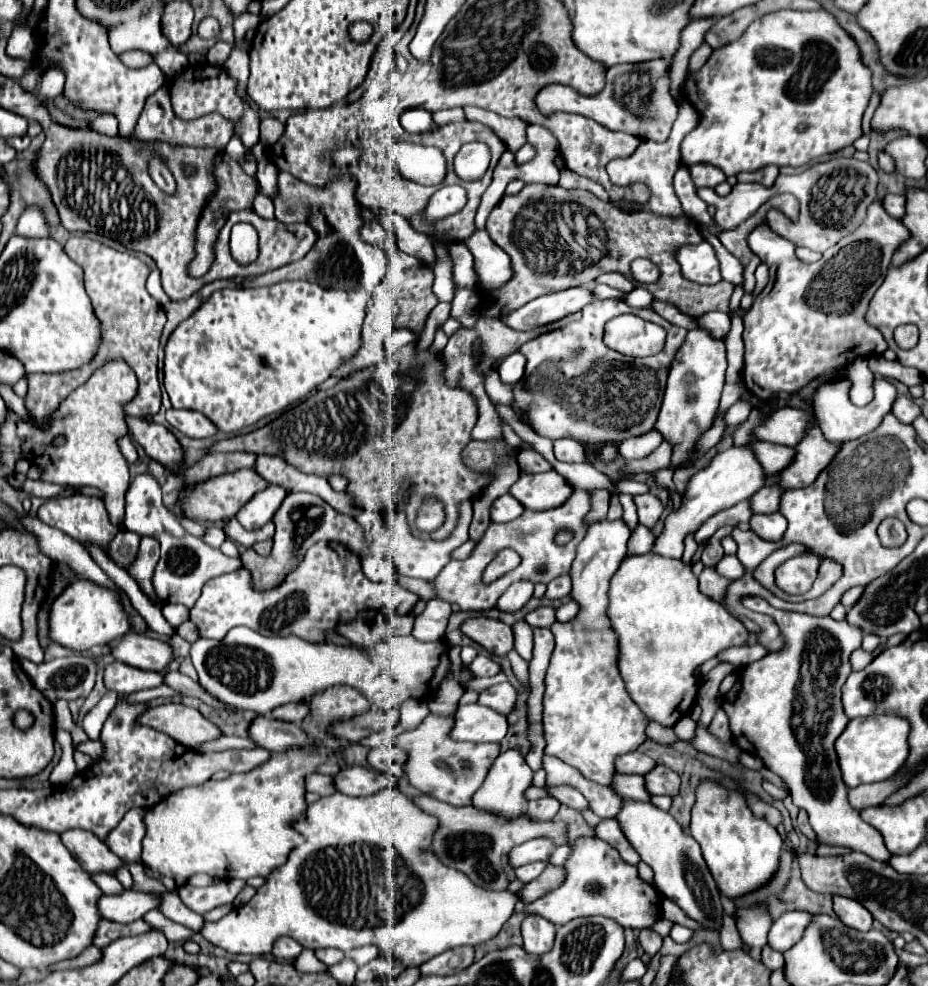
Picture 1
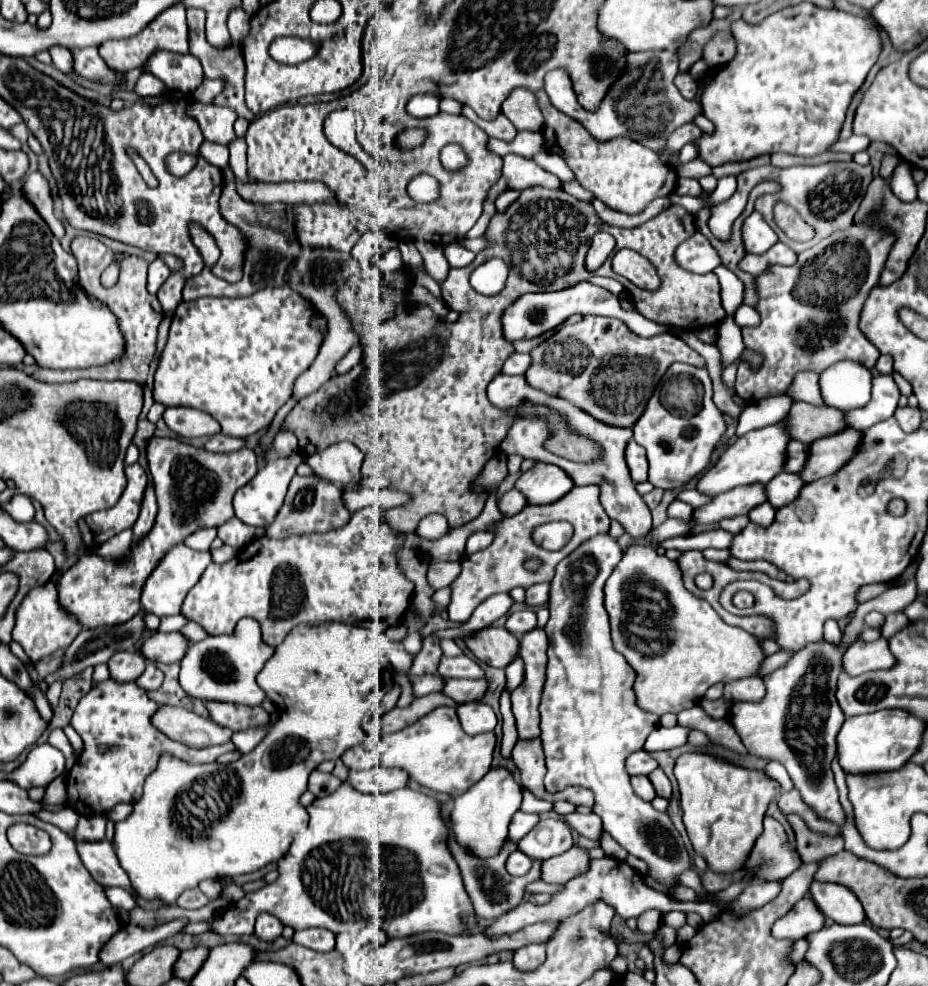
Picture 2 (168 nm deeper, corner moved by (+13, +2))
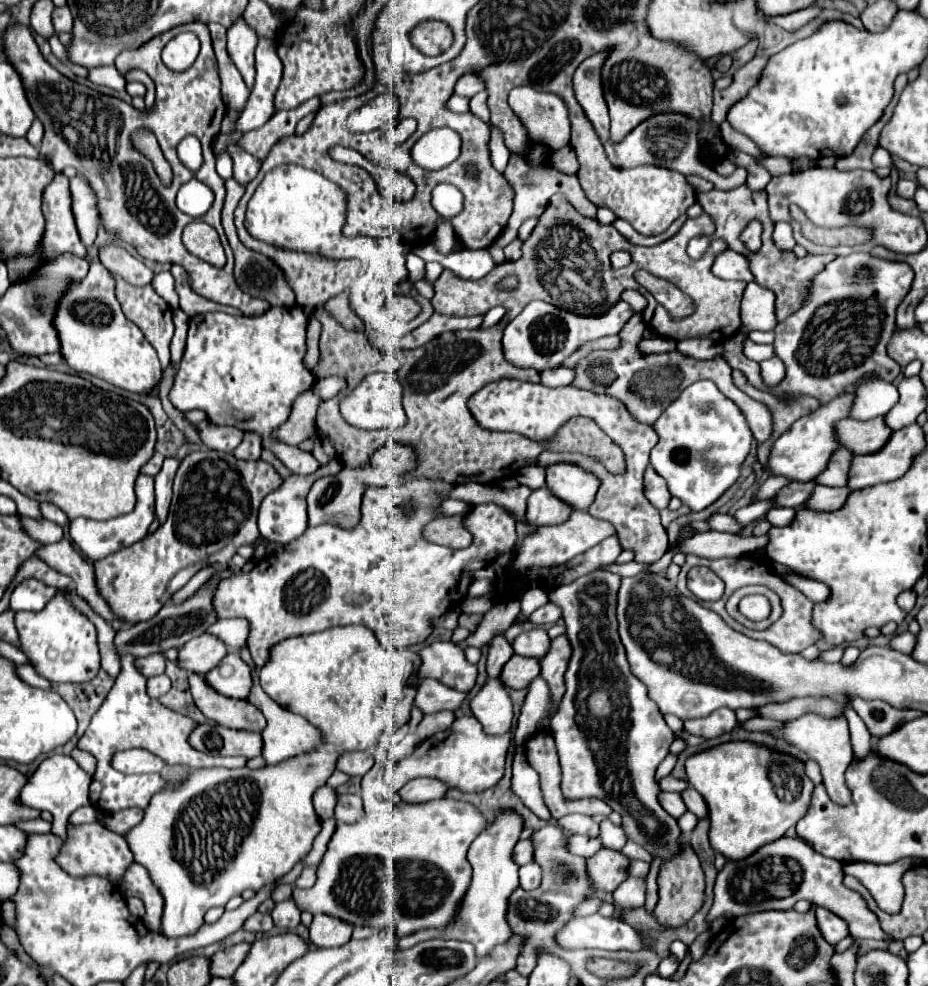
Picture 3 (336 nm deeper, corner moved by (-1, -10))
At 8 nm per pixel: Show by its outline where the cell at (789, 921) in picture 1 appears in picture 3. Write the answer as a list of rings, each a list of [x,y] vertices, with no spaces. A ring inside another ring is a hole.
[[[816,907],[816,919],[818,919],[818,927],[820,927],[824,939],[832,945],[836,945],[838,941],[842,941],[844,937],[850,935],[848,923],[824,907]]]

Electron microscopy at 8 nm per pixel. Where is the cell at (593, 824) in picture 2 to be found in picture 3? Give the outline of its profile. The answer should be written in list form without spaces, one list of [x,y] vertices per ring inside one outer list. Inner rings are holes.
[[[564,815],[558,819],[558,825],[566,831],[566,833],[580,833],[580,835],[588,835],[588,837],[596,837],[598,835],[598,823],[592,817],[586,815]]]

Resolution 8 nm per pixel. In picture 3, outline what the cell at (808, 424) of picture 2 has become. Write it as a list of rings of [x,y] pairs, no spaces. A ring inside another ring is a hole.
[[[876,417],[870,421],[856,421],[856,419],[844,419],[838,423],[838,437],[840,443],[858,453],[858,455],[868,455],[876,453],[876,449],[884,447],[884,441],[894,433],[888,429],[884,417]]]

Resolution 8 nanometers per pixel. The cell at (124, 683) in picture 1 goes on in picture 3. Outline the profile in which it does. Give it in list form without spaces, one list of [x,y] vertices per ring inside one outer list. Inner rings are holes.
[[[152,653],[148,657],[140,657],[136,659],[136,667],[140,669],[140,673],[144,677],[152,677],[152,675],[160,675],[166,669],[166,657],[164,653]]]

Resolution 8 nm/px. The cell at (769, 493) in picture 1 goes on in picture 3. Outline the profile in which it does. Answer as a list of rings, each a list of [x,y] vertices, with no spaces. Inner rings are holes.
[[[818,485],[806,505],[810,509],[836,511],[836,509],[840,509],[844,505],[844,501],[848,499],[848,493],[852,493],[848,487],[824,487],[824,485]]]

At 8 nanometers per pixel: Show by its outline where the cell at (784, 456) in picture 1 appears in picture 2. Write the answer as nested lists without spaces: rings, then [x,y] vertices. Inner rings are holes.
[[[790,441],[786,447],[786,473],[800,473],[806,461],[806,443],[800,441]]]

